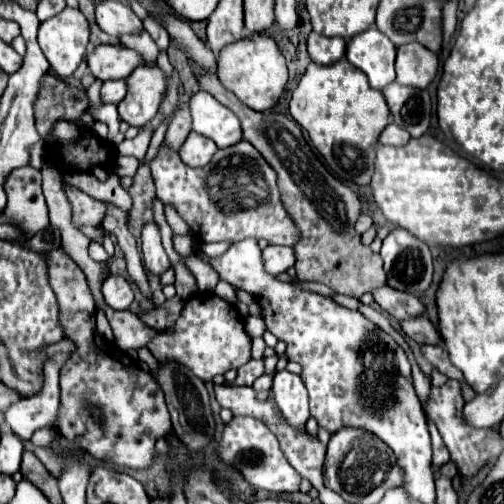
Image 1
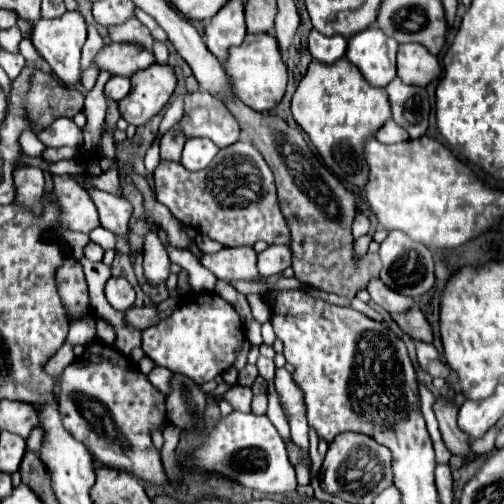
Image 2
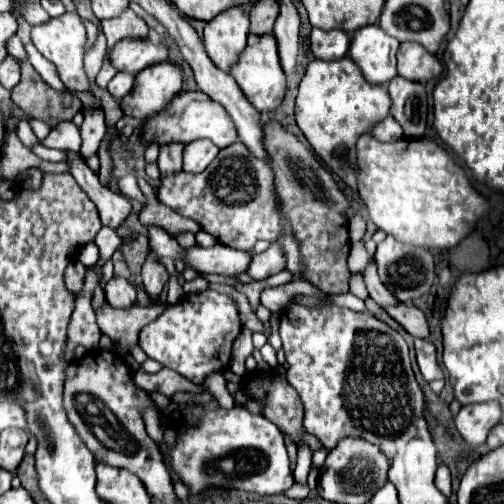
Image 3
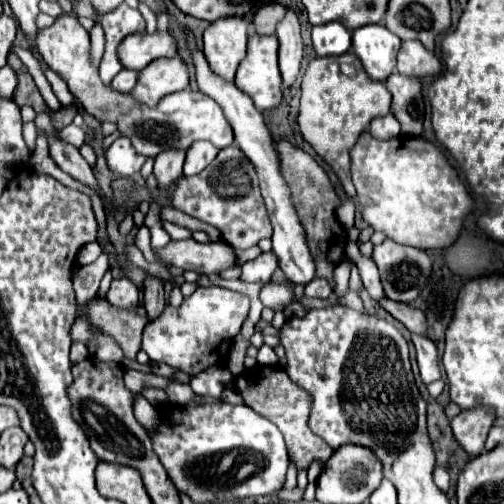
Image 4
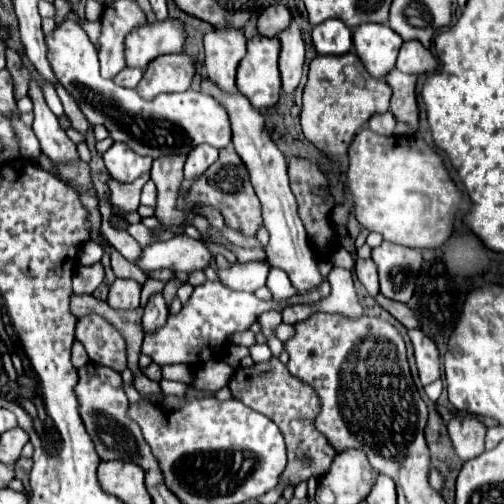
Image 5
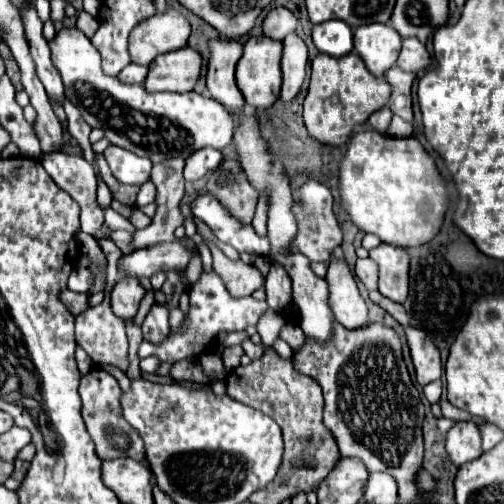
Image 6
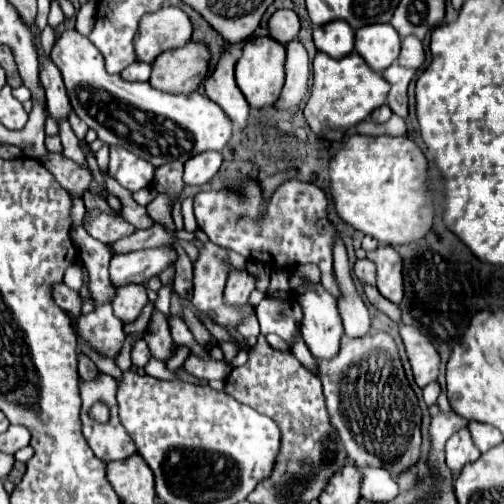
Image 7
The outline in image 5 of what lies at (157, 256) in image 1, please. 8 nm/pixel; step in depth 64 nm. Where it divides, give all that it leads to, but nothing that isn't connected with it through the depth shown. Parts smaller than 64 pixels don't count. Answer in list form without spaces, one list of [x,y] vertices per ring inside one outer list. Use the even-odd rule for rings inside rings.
[[[154,292],[148,298],[148,304],[144,306],[144,318],[142,318],[144,332],[150,334],[152,330],[156,330],[160,324],[166,322],[166,316],[168,316],[168,306],[162,298],[162,292]]]

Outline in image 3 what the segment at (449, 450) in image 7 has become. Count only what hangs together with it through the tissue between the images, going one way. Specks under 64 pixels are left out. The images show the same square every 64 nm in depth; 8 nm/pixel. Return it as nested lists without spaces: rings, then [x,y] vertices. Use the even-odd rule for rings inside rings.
[[[484,402],[484,404],[468,404],[462,406],[460,412],[454,416],[454,424],[458,434],[470,444],[480,446],[486,442],[488,432],[500,422],[502,412],[496,402]]]

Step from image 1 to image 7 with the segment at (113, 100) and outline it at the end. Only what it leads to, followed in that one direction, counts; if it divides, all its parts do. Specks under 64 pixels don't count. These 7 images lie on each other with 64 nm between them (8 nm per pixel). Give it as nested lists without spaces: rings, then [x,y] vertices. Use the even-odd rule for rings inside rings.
[[[136,62],[136,64],[130,64],[128,68],[124,68],[124,72],[120,72],[120,76],[128,82],[148,82],[150,72],[152,72],[152,64]]]

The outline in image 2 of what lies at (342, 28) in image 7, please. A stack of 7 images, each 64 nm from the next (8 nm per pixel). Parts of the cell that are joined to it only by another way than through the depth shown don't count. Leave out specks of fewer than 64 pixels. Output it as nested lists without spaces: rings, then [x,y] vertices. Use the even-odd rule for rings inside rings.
[[[312,30],[310,40],[308,40],[308,50],[314,60],[324,62],[324,64],[332,64],[346,54],[346,38],[342,38],[338,34],[324,36],[324,34]]]

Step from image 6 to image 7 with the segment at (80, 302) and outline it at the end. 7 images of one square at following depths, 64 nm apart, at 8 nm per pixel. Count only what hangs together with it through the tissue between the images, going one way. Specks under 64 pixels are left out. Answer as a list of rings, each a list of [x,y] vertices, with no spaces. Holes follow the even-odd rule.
[[[56,284],[54,286],[54,302],[64,308],[66,312],[70,312],[72,316],[78,316],[82,310],[82,296],[80,292],[70,290],[66,284]]]

